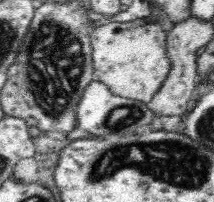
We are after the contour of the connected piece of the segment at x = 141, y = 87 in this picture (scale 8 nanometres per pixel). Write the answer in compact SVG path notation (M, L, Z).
M146 17L137 18L131 22L111 22L91 30L89 34L92 46L94 80L105 85L106 90L115 96L129 98L134 101L148 103L152 96L161 88L171 69L167 54L166 32L161 25L152 22Z

